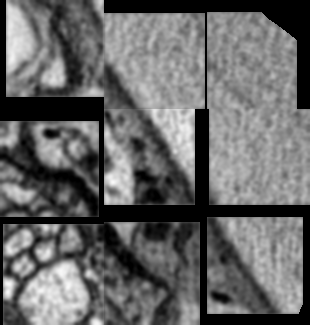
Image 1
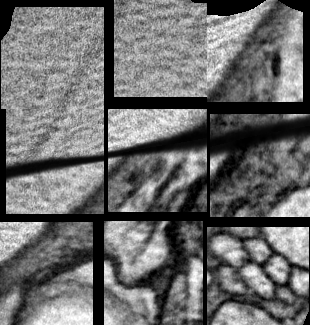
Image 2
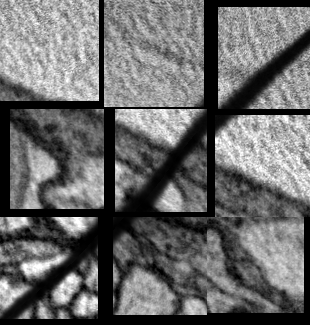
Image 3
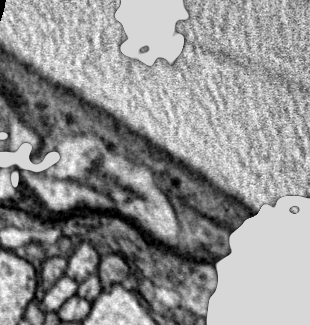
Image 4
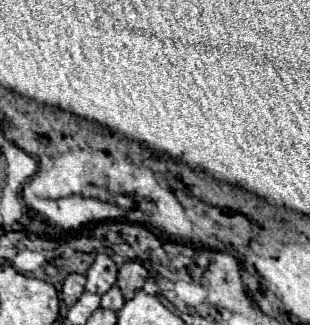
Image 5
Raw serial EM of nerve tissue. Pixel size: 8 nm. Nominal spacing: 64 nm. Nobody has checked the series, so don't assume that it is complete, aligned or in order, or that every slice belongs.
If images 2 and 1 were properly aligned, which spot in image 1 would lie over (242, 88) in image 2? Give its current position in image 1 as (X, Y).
(213, 259)

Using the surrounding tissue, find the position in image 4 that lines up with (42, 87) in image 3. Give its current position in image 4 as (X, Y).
(52, 65)

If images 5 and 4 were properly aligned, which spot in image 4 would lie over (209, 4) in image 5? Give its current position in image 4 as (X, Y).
(235, 15)

